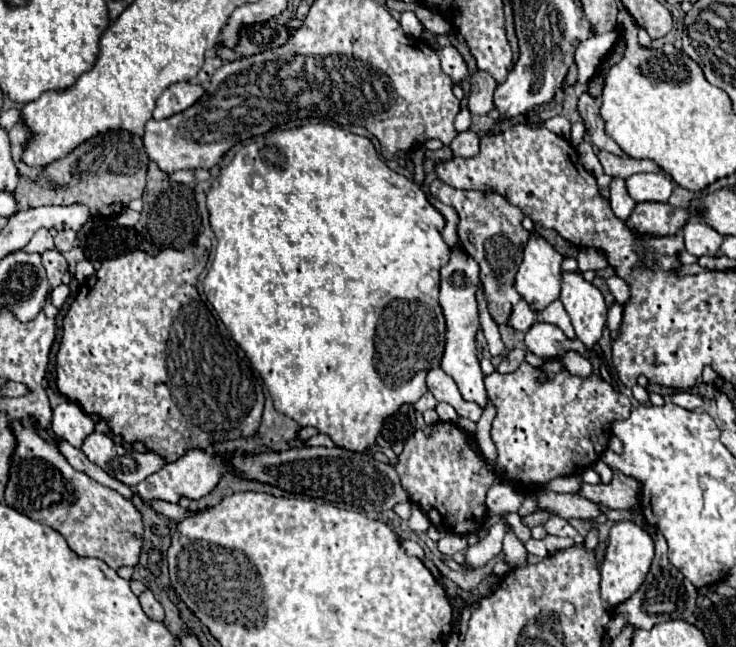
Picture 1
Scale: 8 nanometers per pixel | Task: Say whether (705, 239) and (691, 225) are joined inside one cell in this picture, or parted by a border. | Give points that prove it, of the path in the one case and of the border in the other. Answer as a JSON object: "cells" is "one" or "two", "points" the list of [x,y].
{"cells":"one","points":[[700,230]]}

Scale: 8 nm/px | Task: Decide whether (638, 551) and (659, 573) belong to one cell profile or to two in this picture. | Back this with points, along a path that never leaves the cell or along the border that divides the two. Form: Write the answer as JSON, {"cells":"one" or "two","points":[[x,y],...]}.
{"cells":"two","points":[[629,599],[644,583],[655,556],[654,539],[648,531]]}

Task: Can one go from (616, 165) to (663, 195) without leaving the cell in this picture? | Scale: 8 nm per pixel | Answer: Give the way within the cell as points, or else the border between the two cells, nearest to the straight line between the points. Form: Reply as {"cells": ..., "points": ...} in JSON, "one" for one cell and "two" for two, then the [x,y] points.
{"cells":"two","points":[[624,179],[629,178],[630,176],[632,176],[632,174],[639,173],[657,172],[666,175]]}

